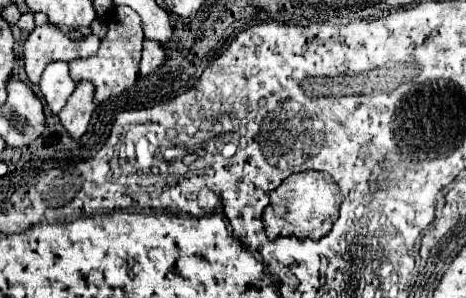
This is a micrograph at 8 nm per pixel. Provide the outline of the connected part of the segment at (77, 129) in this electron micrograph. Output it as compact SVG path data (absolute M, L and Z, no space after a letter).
M81 81L77 83L75 91L71 93L71 97L67 99L67 105L61 109L59 113L59 119L63 123L63 127L67 129L67 133L75 139L79 139L85 131L87 131L87 125L89 125L89 119L91 119L91 113L95 109L95 103L93 103L93 93L95 93L95 87L91 81Z

